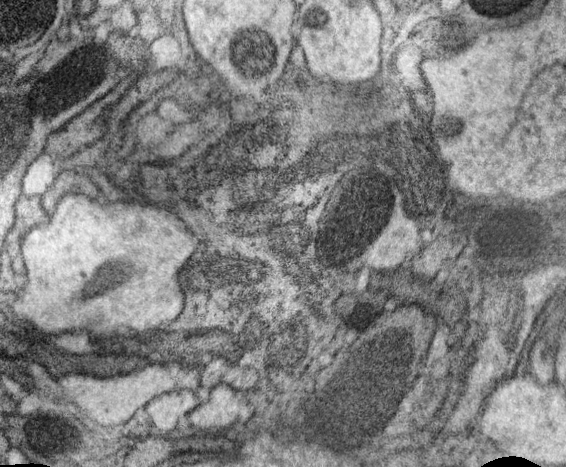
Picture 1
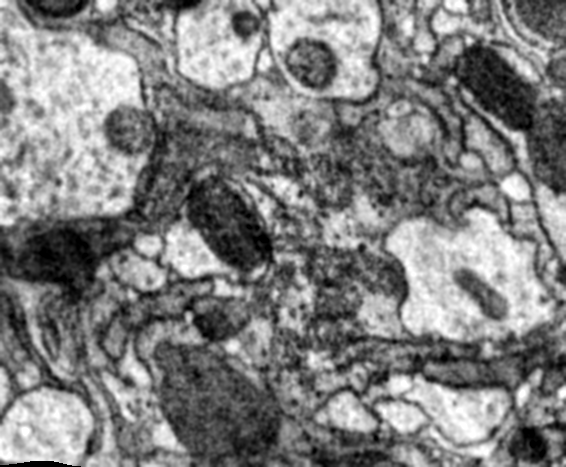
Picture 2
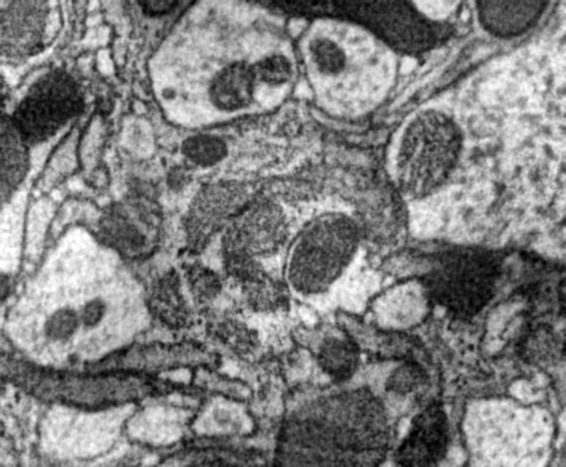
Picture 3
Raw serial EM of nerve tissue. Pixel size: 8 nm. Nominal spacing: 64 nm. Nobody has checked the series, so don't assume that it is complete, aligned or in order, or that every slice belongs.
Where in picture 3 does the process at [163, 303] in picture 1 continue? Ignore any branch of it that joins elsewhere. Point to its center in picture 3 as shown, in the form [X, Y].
[81, 306]

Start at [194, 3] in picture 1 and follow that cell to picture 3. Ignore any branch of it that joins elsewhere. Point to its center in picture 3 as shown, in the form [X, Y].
[226, 59]

